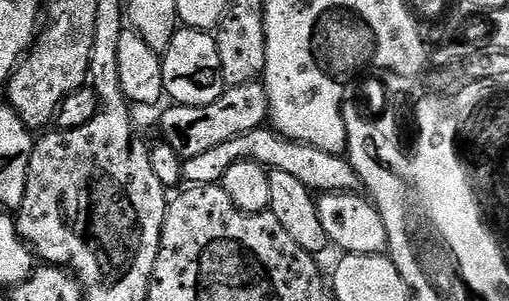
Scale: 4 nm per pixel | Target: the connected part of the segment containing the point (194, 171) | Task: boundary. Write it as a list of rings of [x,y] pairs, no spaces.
[[[269,126],[241,134],[208,149],[207,152],[200,153],[199,156],[186,159],[181,167],[182,179],[190,185],[216,185],[220,183],[221,177],[226,174],[232,163],[243,161],[257,162],[266,169],[290,173],[302,181],[309,190],[319,194],[354,193],[362,187],[358,174],[346,157],[323,152],[313,145],[291,141]]]

